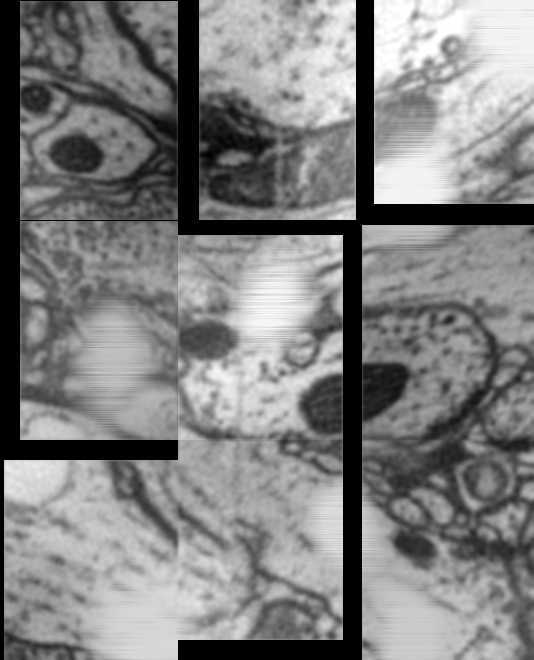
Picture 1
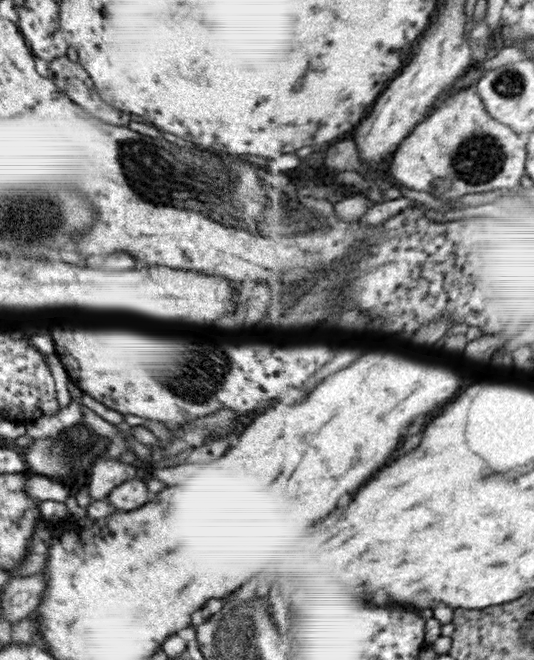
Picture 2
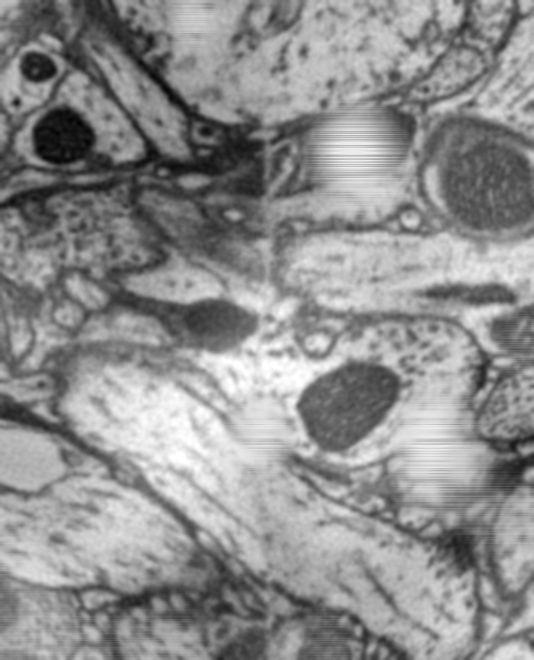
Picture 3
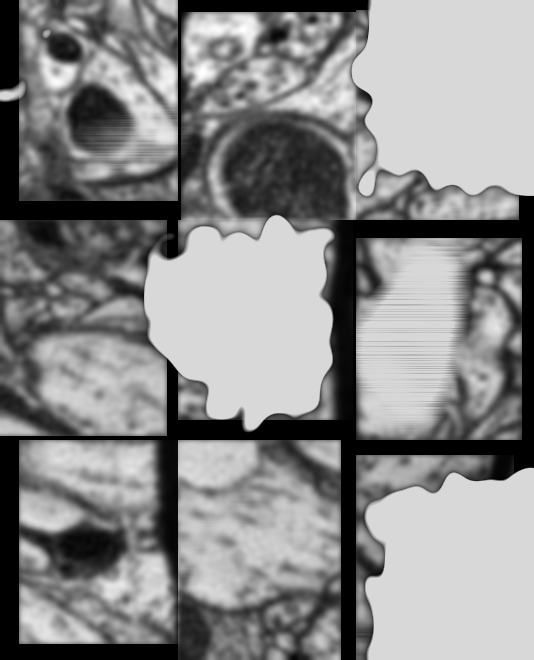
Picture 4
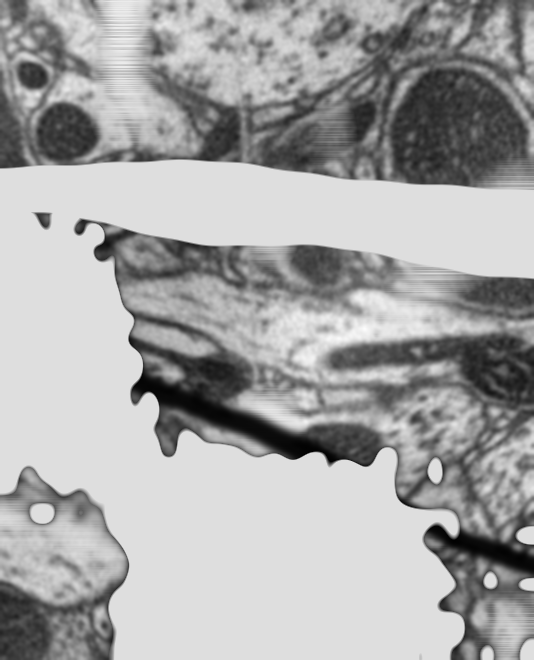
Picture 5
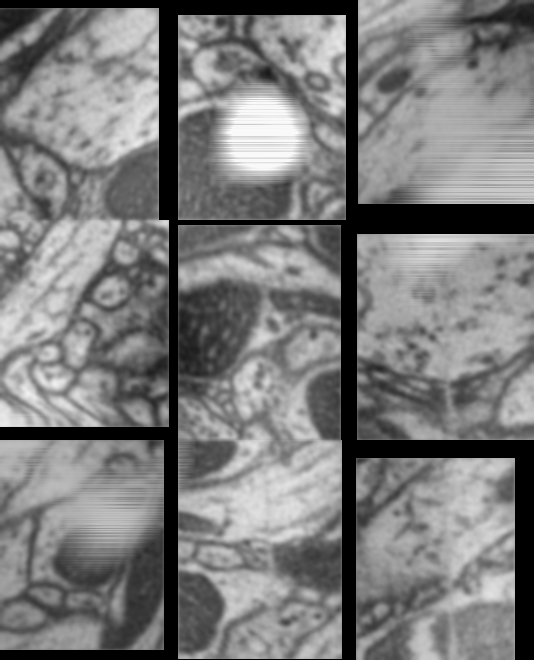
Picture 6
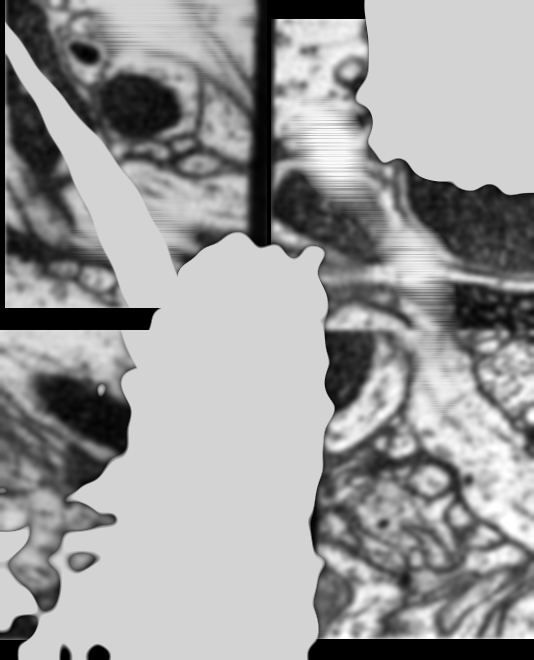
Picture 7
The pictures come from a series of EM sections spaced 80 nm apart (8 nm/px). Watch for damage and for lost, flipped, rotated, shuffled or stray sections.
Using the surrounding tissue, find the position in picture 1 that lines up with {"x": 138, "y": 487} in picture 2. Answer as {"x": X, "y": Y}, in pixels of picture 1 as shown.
{"x": 400, "y": 503}

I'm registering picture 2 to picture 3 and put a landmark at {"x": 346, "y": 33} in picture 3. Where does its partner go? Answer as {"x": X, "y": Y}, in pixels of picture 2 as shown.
{"x": 189, "y": 65}

